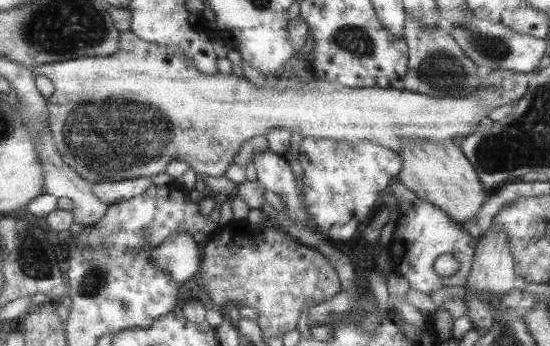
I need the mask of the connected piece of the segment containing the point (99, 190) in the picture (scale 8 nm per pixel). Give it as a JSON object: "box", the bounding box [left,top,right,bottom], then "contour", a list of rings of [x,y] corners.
{"box":[94,177,152,204],"contour":[[[139,177],[127,179],[123,182],[102,182],[94,184],[94,192],[104,203],[116,204],[118,201],[132,199],[137,195],[142,195],[152,187],[152,179],[149,177]]]}

